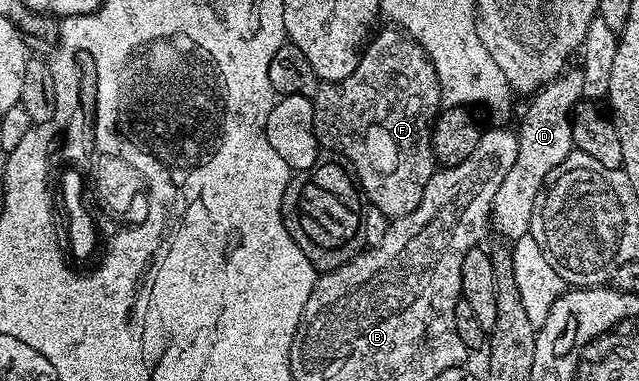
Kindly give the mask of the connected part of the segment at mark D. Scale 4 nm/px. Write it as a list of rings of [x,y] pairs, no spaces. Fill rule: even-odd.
[[[578,68],[565,69],[559,78],[531,95],[529,102],[532,103],[518,125],[518,160],[514,160],[514,168],[506,172],[506,180],[502,180],[502,188],[498,188],[498,196],[494,196],[492,205],[491,225],[507,240],[521,238],[531,231],[536,200],[543,191],[546,176],[550,176],[550,172],[554,172],[574,149],[570,115],[583,98],[582,72]]]

